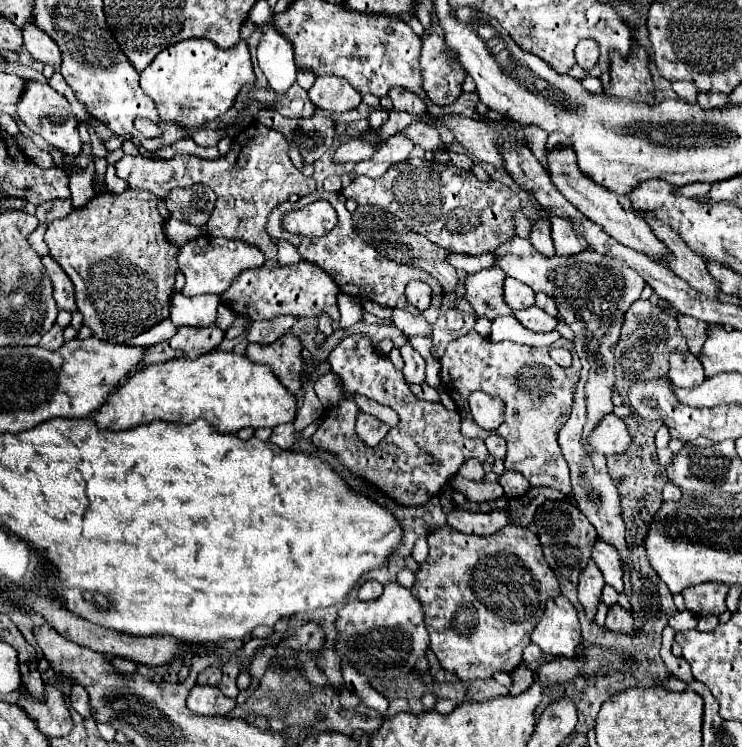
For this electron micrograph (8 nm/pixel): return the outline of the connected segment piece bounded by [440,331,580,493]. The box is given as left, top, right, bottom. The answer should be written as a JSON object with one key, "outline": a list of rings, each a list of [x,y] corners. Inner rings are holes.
{"outline":[[[470,331],[468,335],[464,335],[464,337],[460,337],[460,339],[454,339],[454,341],[450,341],[450,343],[448,343],[448,347],[446,347],[444,355],[440,357],[440,365],[442,365],[442,371],[440,371],[440,379],[442,379],[442,389],[444,389],[444,391],[446,391],[446,393],[448,393],[448,395],[450,395],[452,399],[454,399],[454,403],[456,403],[458,411],[462,413],[462,435],[464,435],[464,437],[468,437],[468,439],[476,439],[476,437],[480,437],[480,439],[486,439],[486,437],[488,437],[488,435],[492,435],[492,433],[496,433],[496,435],[500,435],[500,437],[504,437],[504,441],[508,443],[508,465],[506,465],[506,469],[514,469],[514,471],[520,471],[520,473],[522,473],[522,475],[524,475],[524,477],[526,477],[526,479],[530,481],[530,485],[532,485],[532,487],[552,487],[552,489],[558,489],[558,491],[562,491],[562,493],[570,493],[570,469],[568,469],[568,463],[564,461],[564,457],[562,457],[562,453],[560,453],[560,447],[558,447],[558,431],[560,431],[560,429],[564,427],[564,421],[568,421],[568,415],[570,415],[570,411],[572,411],[572,403],[574,403],[574,391],[576,391],[576,383],[580,381],[580,359],[576,359],[576,353],[574,353],[574,345],[572,345],[570,341],[566,341],[566,339],[558,339],[558,343],[554,343],[554,345],[550,345],[550,347],[530,347],[530,345],[520,345],[520,343],[512,343],[512,341],[498,341],[498,343],[492,343],[490,339],[484,339],[484,337],[480,337],[480,335],[476,333],[476,331]],[[556,345],[560,345],[560,347],[564,347],[564,349],[568,349],[568,351],[572,353],[572,359],[574,359],[574,361],[572,361],[572,365],[570,365],[570,367],[560,367],[558,363],[554,363],[554,361],[552,361],[552,357],[550,357],[550,349],[552,349],[552,347],[556,347]],[[474,391],[484,391],[484,393],[492,393],[492,395],[498,395],[498,397],[500,397],[500,399],[504,401],[504,405],[506,405],[506,413],[504,413],[504,423],[502,423],[502,425],[500,425],[500,427],[496,429],[496,431],[492,431],[492,433],[490,433],[490,431],[484,431],[484,429],[480,429],[480,427],[478,427],[478,425],[474,423],[474,419],[472,419],[472,415],[470,415],[470,411],[468,411],[466,399],[468,399],[468,395],[470,395],[470,393],[474,393]]]}

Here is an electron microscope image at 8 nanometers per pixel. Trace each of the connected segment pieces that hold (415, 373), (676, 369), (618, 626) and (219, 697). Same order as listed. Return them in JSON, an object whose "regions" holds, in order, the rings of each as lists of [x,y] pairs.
{"regions":[[[[404,345],[400,347],[400,353],[402,353],[402,359],[404,359],[404,377],[408,383],[422,383],[424,381],[424,359],[420,357],[420,353],[410,347],[410,345]]],[[[672,353],[670,355],[670,381],[676,387],[698,387],[706,379],[702,363],[692,353]]],[[[612,605],[608,609],[608,615],[606,615],[606,627],[610,631],[622,631],[622,633],[630,633],[632,627],[634,627],[634,619],[632,619],[632,611],[622,607],[622,605]]],[[[194,685],[188,693],[186,705],[192,713],[198,715],[228,715],[236,701],[226,697],[218,687],[210,685]]]]}

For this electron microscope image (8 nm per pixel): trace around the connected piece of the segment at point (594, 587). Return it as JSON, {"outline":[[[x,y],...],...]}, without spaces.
{"outline":[[[590,559],[586,569],[580,573],[580,583],[578,583],[578,599],[584,605],[586,613],[590,619],[594,619],[596,613],[596,605],[600,601],[600,593],[604,587],[604,577],[602,571],[598,569],[598,565]]]}

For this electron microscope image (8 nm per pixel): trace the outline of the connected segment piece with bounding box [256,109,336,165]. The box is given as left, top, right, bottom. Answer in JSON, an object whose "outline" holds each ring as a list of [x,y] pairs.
{"outline":[[[258,109],[256,121],[280,131],[290,145],[298,143],[304,165],[310,165],[320,159],[336,137],[334,121],[322,115],[314,115],[308,119],[286,119],[282,115],[276,115],[276,111],[272,109]]]}

